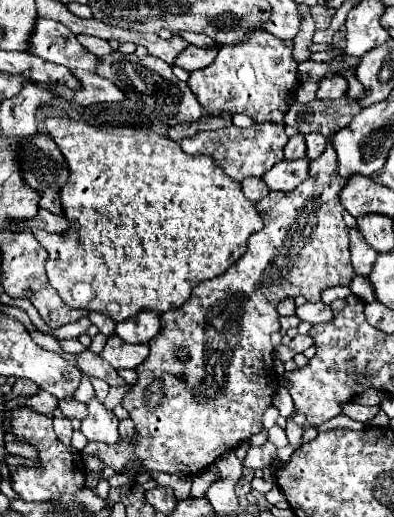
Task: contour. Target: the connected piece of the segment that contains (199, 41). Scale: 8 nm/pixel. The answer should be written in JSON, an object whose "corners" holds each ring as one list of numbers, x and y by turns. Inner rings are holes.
{"corners":[[177,31,177,35,179,37,183,37,183,39,187,39,191,45,199,45,199,47,215,47,215,45,211,45,211,37,207,37,207,35,203,35,203,33,193,33,193,31]]}

